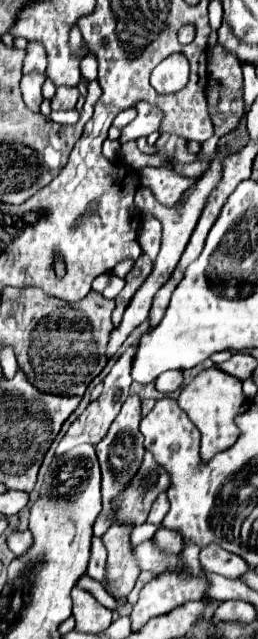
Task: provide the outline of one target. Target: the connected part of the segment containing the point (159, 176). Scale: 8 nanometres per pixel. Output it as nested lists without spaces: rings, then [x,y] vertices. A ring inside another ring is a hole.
[[[144,167],[140,175],[142,185],[146,185],[160,203],[169,207],[174,206],[184,189],[192,185],[192,179],[186,179],[168,167]]]

